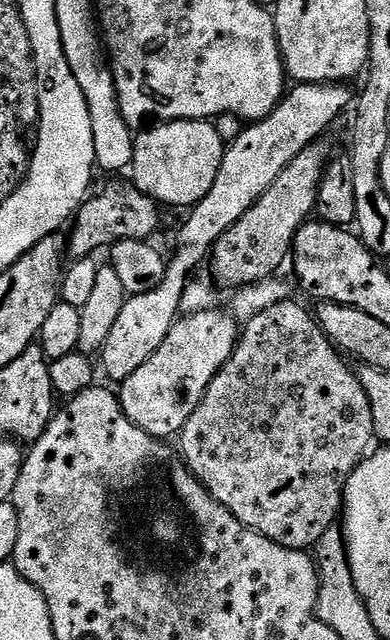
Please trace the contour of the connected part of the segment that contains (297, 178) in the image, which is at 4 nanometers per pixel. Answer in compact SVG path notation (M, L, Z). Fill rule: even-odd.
M324 141L308 144L282 173L278 181L262 193L262 197L218 241L212 246L210 264L211 278L224 287L239 289L251 283L261 283L263 279L273 278L276 270L289 258L293 250L296 232L313 218L316 209L316 190L324 176L324 169L330 162L328 147Z

